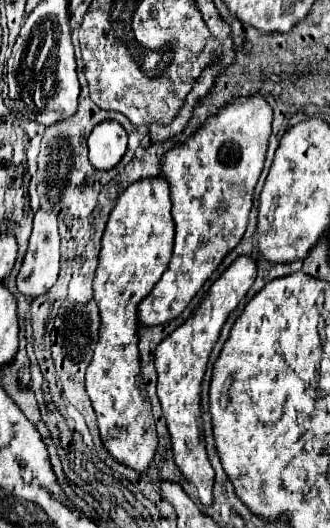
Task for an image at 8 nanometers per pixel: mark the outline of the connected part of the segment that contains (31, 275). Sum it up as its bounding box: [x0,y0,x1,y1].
[17,210,59,298]

